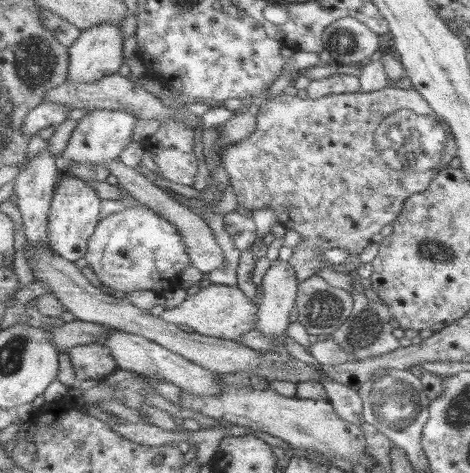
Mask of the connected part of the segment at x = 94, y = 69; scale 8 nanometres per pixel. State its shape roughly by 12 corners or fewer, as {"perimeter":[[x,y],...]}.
{"perimeter":[[122,29],[85,30],[69,54],[69,81],[92,83],[125,64]]}

